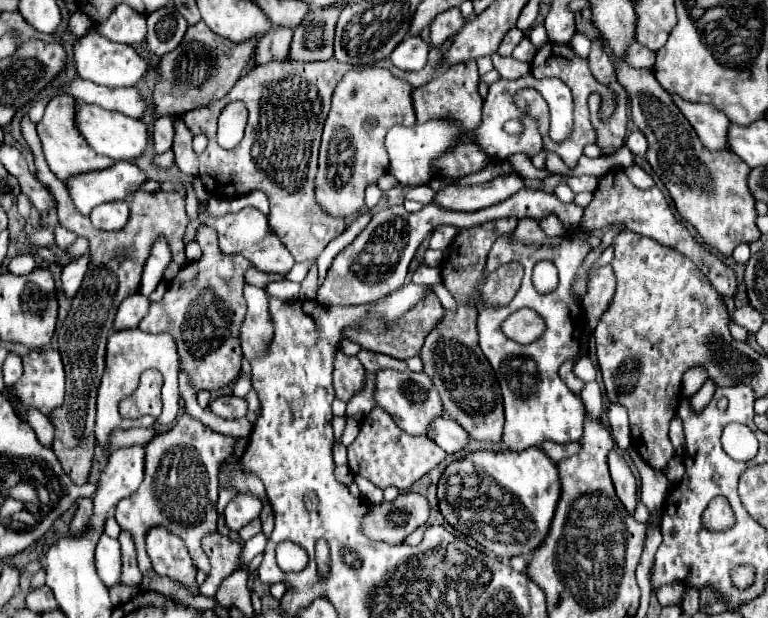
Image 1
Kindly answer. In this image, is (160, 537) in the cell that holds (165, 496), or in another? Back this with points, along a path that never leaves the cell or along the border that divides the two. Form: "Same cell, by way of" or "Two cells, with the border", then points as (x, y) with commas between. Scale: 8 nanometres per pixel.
Two cells, with the border (153, 564), (146, 548), (145, 539), (147, 533), (154, 526), (163, 526), (172, 534), (179, 536), (183, 540), (183, 545), (186, 545), (186, 548)

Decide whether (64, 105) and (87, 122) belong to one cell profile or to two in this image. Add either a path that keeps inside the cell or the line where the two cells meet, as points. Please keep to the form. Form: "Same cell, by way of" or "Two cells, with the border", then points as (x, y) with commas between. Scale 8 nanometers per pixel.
Two cells, with the border (79, 103), (77, 114), (75, 115), (78, 130), (81, 131), (82, 136), (84, 136), (86, 142), (89, 142), (95, 153), (107, 157)

